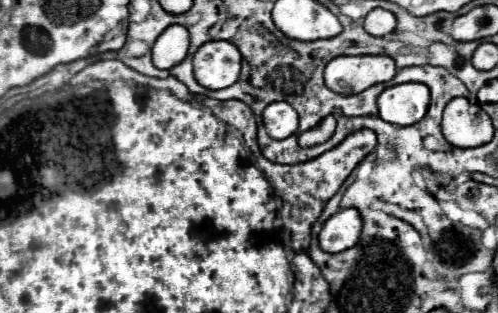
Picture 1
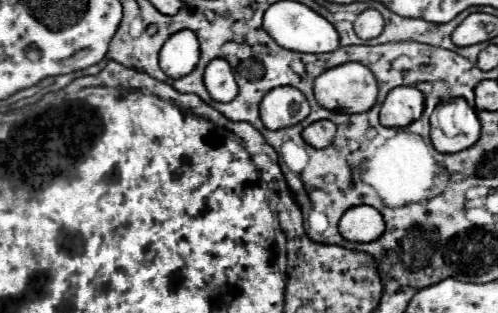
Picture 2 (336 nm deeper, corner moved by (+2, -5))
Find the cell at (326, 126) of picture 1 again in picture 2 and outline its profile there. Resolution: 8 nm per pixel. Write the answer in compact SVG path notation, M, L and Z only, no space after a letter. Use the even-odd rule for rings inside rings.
M331 120L313 122L303 130L303 140L313 148L327 148L335 138L335 124Z

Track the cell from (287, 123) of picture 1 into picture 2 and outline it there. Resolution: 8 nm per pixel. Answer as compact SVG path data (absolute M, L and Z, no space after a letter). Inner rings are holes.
M279 86L265 94L259 110L263 124L271 130L279 130L305 120L309 114L309 102L297 88Z

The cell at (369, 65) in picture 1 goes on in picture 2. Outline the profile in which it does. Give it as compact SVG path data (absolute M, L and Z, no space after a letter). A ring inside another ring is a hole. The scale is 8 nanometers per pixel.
M347 62L315 78L315 98L327 110L367 112L377 102L377 80L361 62Z

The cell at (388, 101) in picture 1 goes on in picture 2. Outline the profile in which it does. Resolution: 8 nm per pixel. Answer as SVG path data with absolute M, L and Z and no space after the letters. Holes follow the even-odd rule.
M415 86L393 88L381 106L381 124L387 128L403 128L419 120L423 114L423 94Z

